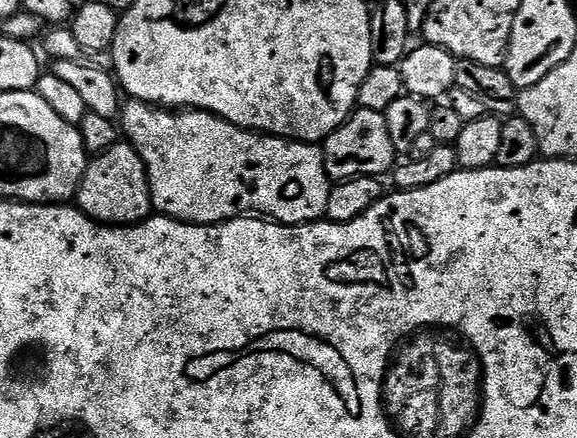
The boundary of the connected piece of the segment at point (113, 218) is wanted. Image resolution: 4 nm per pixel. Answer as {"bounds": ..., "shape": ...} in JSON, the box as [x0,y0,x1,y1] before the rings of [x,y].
{"bounds":[77,142,152,226],"shape":[[[119,142],[106,152],[95,155],[87,163],[82,185],[78,187],[77,207],[99,224],[125,226],[141,224],[152,212],[150,179],[146,173],[146,163],[128,142]]]}

